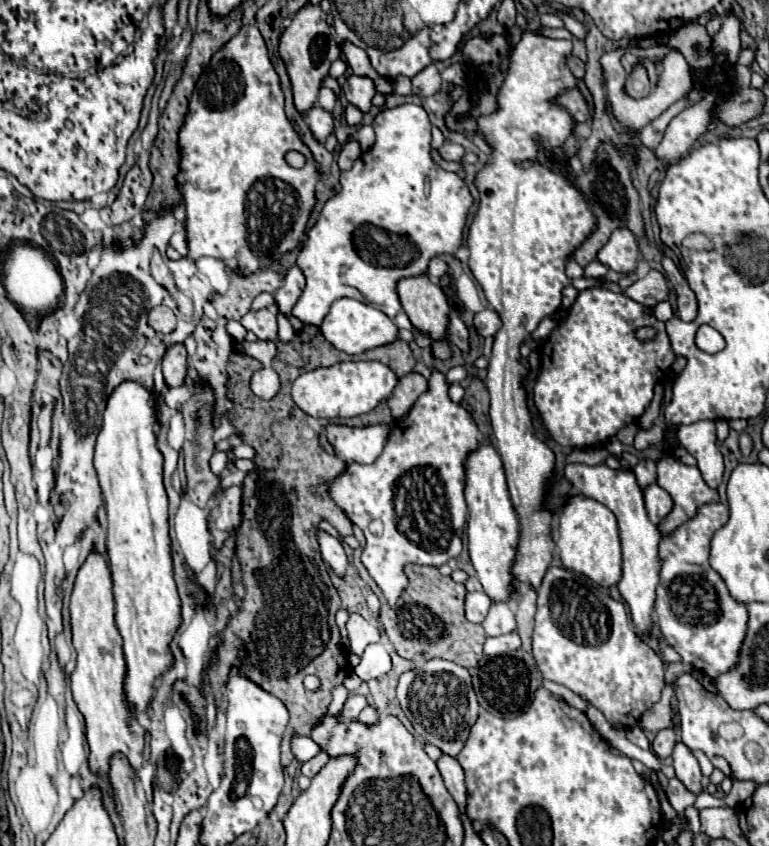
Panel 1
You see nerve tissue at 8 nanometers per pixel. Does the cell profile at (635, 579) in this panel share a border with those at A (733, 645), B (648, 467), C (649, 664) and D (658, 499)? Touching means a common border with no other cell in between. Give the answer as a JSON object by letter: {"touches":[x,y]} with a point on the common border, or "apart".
{"A":{"touches":[658,579]},"B":{"touches":[636,478]},"C":{"touches":[630,620]},"D":{"touches":[645,508]}}

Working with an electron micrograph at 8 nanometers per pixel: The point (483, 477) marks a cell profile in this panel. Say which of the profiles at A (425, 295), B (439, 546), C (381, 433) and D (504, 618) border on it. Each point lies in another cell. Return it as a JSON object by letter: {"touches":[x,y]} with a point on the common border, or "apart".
{"A":"apart","B":{"touches":[464,486]},"C":"apart","D":{"touches":[501,600]}}

